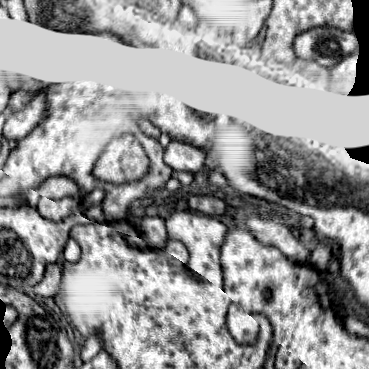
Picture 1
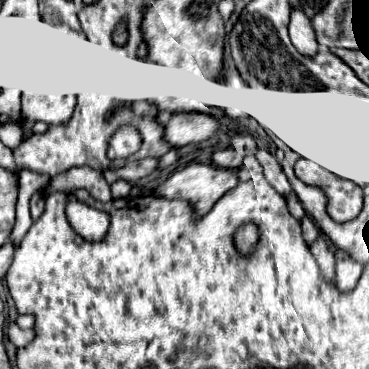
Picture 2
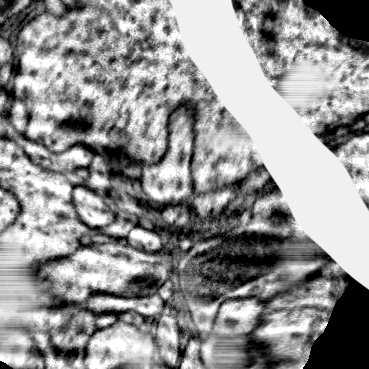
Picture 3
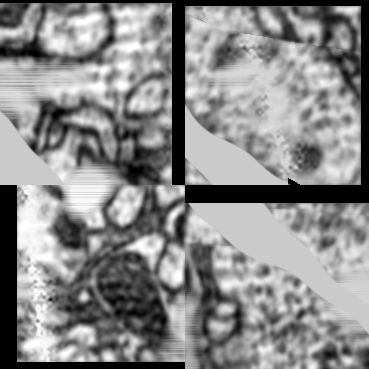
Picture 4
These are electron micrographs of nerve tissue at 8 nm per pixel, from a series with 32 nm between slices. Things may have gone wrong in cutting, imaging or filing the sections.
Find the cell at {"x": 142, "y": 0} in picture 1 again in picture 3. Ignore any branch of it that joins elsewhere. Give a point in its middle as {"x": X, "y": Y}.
{"x": 63, "y": 334}

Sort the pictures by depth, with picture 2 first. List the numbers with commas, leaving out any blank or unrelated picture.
2, 4, 3, 1

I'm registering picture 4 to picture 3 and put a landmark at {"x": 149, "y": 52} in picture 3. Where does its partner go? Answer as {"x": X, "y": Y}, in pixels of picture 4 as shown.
{"x": 317, "y": 309}

